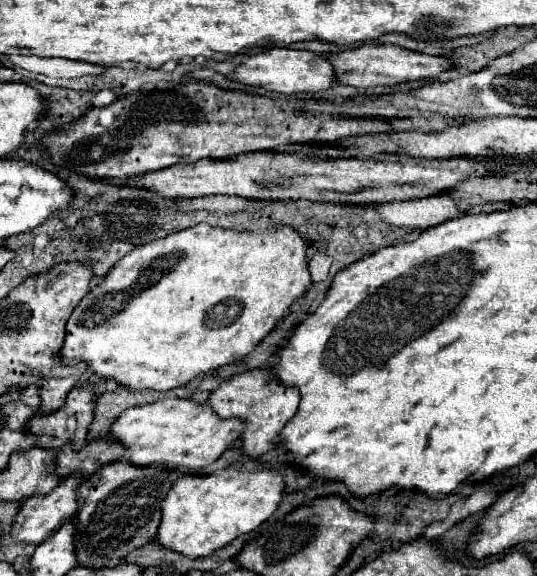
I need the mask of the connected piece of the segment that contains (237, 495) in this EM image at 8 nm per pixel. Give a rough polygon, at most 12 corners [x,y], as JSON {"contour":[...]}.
{"contour":[[275,468],[183,474],[157,542],[209,556],[285,494]]}

